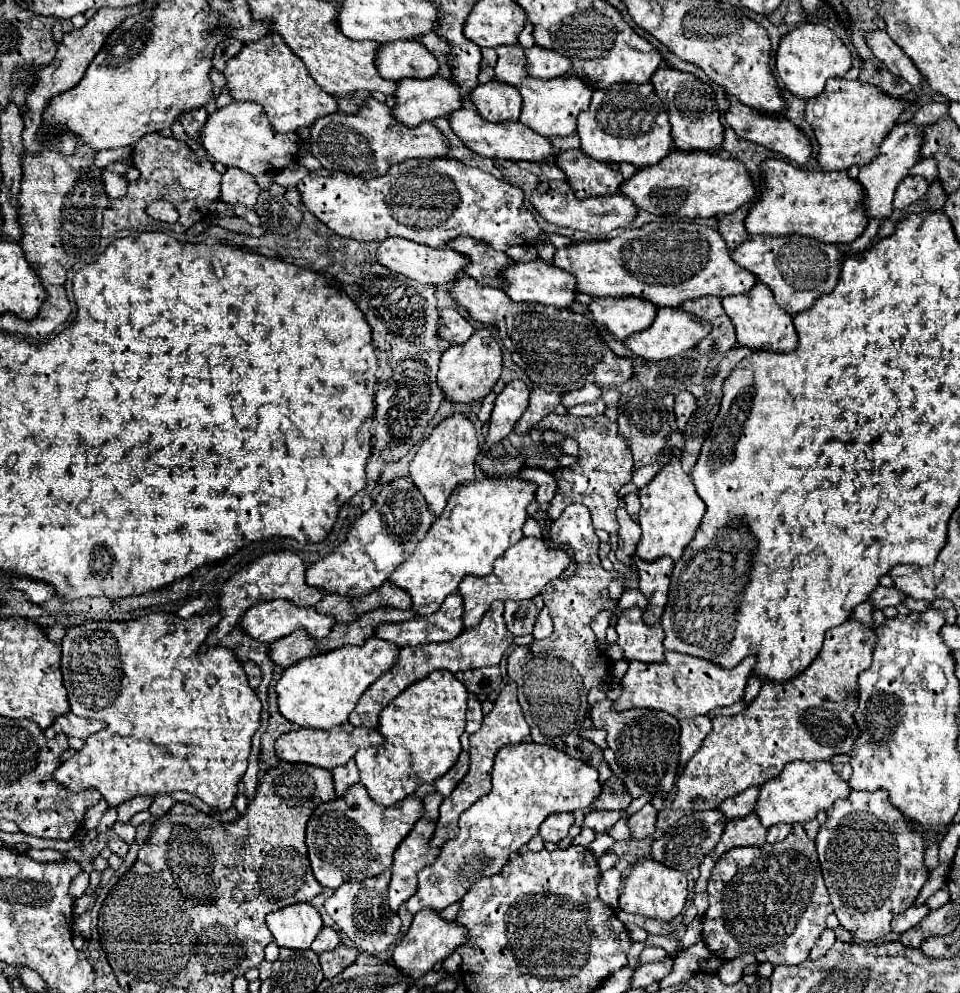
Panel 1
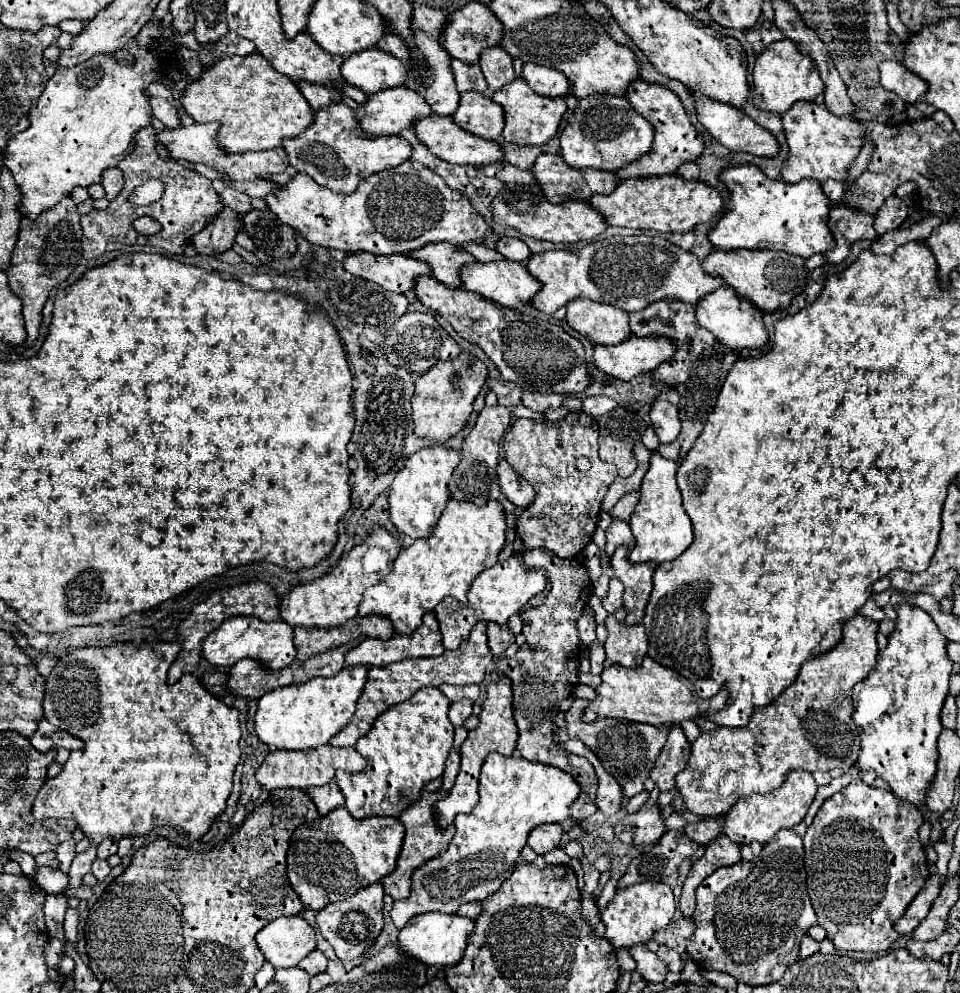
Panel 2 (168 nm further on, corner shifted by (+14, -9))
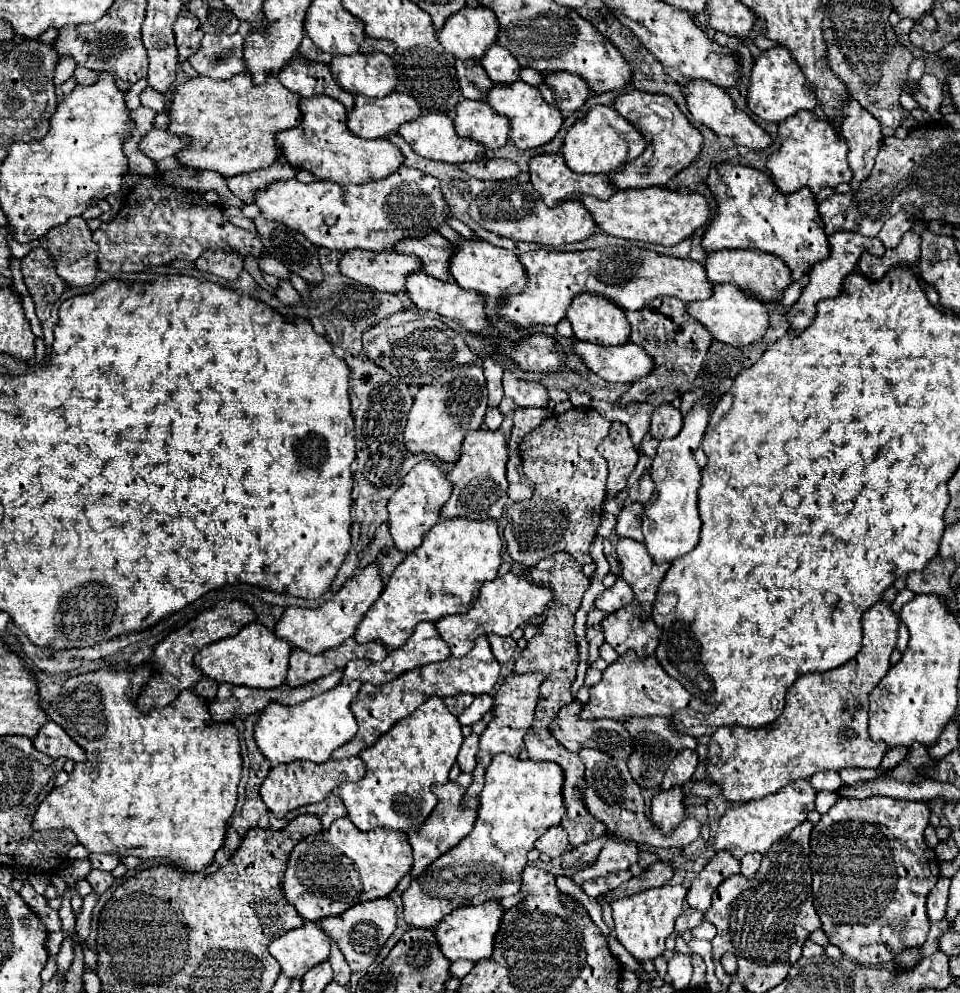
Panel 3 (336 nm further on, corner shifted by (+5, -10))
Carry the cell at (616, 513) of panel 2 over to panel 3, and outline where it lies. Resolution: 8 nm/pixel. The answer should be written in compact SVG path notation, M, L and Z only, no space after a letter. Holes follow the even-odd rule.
M645 473L637 485L633 485L629 491L627 491L627 499L625 499L625 505L633 505L633 503L641 503L641 505L647 505L649 499L653 495L653 479L649 473Z

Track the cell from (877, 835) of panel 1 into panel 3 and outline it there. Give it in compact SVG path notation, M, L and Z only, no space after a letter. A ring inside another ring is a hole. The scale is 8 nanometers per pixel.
M873 795L865 799L841 797L811 831L811 871L813 903L823 923L829 943L837 945L845 957L865 963L889 963L901 951L921 947L929 933L925 899L939 879L939 861L927 847L923 831L929 825L929 807L925 801L899 801Z

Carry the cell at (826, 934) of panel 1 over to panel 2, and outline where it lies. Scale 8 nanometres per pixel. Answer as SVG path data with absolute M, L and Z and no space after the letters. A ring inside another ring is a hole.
M808 934L802 938L802 942L800 942L800 958L808 958L808 956L812 956L812 954L816 954L818 952L818 942L816 940L812 940Z

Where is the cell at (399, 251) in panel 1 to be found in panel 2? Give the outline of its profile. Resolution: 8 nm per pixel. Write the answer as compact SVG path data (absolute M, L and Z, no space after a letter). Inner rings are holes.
M370 252L348 254L344 258L344 270L398 294L410 292L414 288L416 276L430 274L430 266L426 266L426 262L414 260L406 254L378 256Z

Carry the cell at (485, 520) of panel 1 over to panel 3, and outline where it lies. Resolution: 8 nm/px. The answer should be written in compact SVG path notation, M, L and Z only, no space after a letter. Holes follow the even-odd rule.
M463 517L441 519L425 535L423 543L415 551L407 553L405 561L393 571L393 575L389 577L381 597L371 605L371 609L367 611L363 621L359 623L355 639L359 643L367 643L367 641L377 639L377 641L385 643L389 649L397 649L397 647L405 645L405 641L411 637L417 623L421 623L421 621L433 621L435 623L445 615L467 613L479 595L481 583L497 577L499 565L503 561L501 549L503 549L503 541L499 537L499 529L497 529L495 519L483 519L483 521L473 521L473 519L463 519Z

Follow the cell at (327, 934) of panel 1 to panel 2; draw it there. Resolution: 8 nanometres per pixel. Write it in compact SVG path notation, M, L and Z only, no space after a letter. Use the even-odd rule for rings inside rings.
M314 950L298 966L302 970L306 970L310 976L316 976L316 974L320 974L320 972L326 970L326 956L320 950Z

